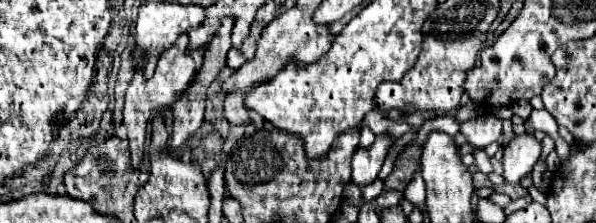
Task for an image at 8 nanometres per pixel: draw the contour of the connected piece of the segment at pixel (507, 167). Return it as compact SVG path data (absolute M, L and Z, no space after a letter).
M523 135L507 143L503 151L503 179L507 183L519 183L531 173L541 155L541 143L535 137Z

